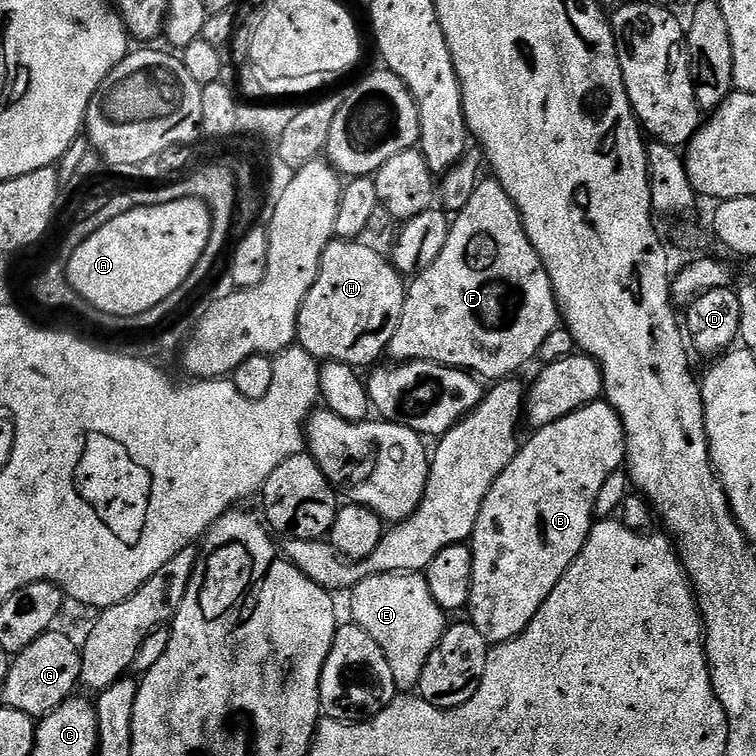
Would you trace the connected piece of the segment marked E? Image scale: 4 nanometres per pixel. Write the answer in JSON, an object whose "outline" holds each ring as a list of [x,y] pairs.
{"outline":[[[382,574],[363,580],[357,588],[351,589],[351,619],[378,646],[382,646],[382,654],[386,654],[386,662],[390,662],[390,674],[394,674],[394,682],[401,693],[408,694],[419,689],[422,678],[422,666],[426,666],[426,658],[438,646],[446,627],[446,614],[434,602],[434,594],[430,594],[430,586],[423,575]]]}

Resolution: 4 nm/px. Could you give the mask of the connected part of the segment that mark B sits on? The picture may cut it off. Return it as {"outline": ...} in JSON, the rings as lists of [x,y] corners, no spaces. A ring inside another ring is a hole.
{"outline":[[[603,399],[582,406],[582,410],[576,410],[574,414],[566,414],[566,418],[562,418],[545,428],[535,429],[531,434],[533,436],[529,440],[525,439],[521,443],[520,451],[516,453],[516,460],[510,462],[510,466],[506,466],[506,470],[502,470],[502,474],[486,494],[486,498],[482,502],[482,510],[478,514],[478,522],[474,526],[474,534],[470,541],[474,574],[470,582],[470,598],[468,599],[466,615],[468,615],[467,619],[478,630],[478,634],[482,634],[482,638],[486,638],[489,645],[492,646],[512,640],[516,636],[521,636],[526,630],[526,626],[530,626],[530,622],[538,614],[538,610],[542,610],[542,602],[546,602],[546,598],[550,598],[550,594],[554,590],[554,586],[558,586],[562,574],[566,574],[566,570],[570,570],[574,558],[578,558],[581,550],[588,545],[588,535],[592,533],[594,517],[597,515],[597,513],[595,514],[596,499],[599,498],[600,491],[607,486],[608,479],[619,468],[621,471],[622,465],[626,460],[624,427],[620,421],[620,416],[613,410],[611,404]]]}

